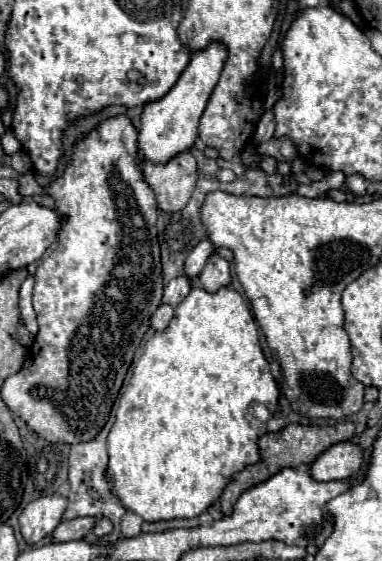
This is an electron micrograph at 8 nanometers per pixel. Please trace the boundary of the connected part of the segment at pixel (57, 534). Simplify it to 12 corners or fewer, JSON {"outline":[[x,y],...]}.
{"outline":[[96,519],[62,521],[52,531],[54,543],[84,539]]}

